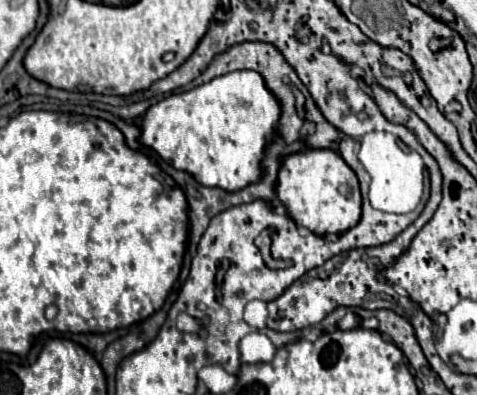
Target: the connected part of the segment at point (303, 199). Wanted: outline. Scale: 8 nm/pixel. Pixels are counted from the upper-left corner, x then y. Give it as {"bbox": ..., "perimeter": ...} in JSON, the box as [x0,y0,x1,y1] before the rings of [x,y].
{"bbox":[276,148,362,234],"perimeter":[[[316,148],[306,152],[294,152],[280,158],[276,200],[286,208],[288,216],[310,232],[340,234],[358,224],[362,210],[362,196],[358,188],[358,178],[352,168],[342,160],[342,156],[330,148]]]}

